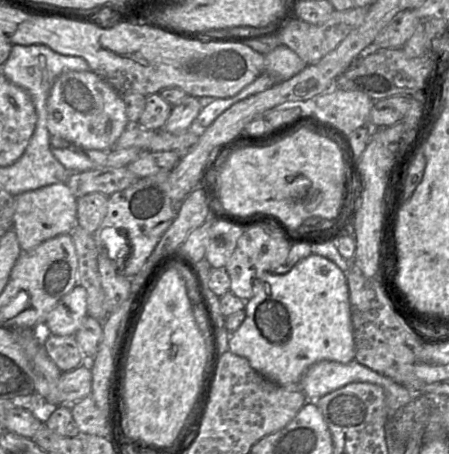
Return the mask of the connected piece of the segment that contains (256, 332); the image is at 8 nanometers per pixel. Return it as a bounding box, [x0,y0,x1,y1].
[229,254,355,387]

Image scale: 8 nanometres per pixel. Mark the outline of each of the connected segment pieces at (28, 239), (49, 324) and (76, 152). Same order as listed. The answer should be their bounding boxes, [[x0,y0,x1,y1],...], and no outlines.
[[13,183,78,251],[45,285,87,335],[50,136,108,172]]

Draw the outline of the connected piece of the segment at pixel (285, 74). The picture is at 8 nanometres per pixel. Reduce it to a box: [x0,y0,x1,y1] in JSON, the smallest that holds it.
[264,44,306,83]

